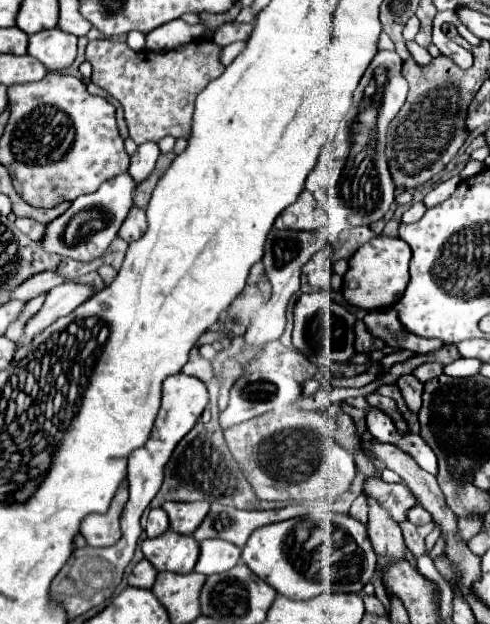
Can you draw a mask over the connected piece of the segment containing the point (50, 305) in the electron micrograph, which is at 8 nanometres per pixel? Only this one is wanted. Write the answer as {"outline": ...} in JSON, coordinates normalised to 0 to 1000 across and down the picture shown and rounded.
{"outline":[[[133,450],[129,457],[116,457],[112,463],[104,463],[88,492],[51,518],[47,550],[63,546],[71,537],[80,537],[92,524],[100,524],[120,508],[153,498],[153,492],[161,492],[186,473],[190,473],[190,463],[182,457],[161,457],[149,450]]]}

